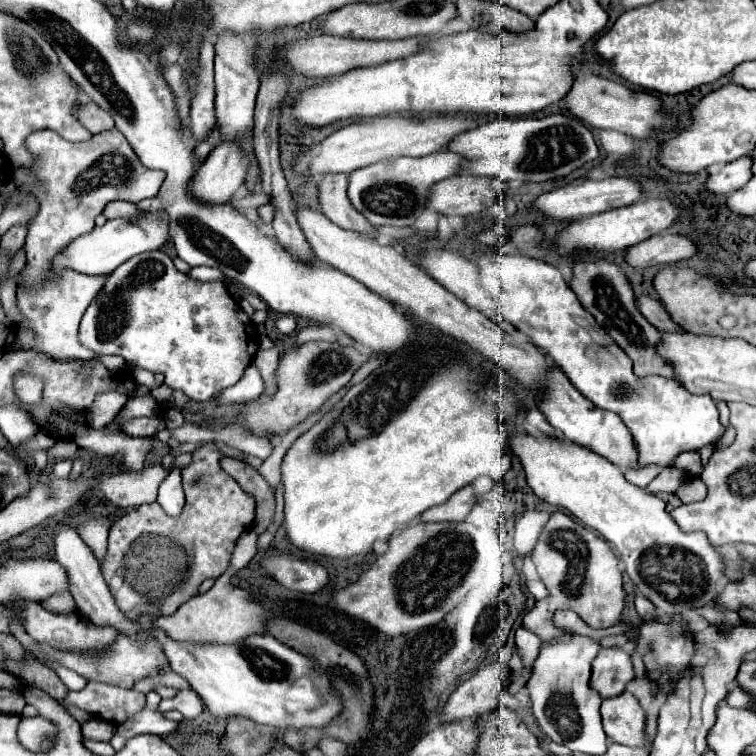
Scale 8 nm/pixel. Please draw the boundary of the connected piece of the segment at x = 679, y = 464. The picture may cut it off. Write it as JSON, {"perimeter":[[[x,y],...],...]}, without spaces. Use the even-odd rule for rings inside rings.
{"perimeter":[[[698,450],[682,452],[680,456],[676,456],[676,458],[674,458],[672,466],[674,466],[674,468],[680,468],[680,470],[684,470],[688,478],[700,478],[700,474],[702,474],[700,452],[698,452]]]}

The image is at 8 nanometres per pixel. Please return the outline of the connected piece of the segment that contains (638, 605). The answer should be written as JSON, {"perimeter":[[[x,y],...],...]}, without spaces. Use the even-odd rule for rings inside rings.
{"perimeter":[[[635,593],[634,604],[640,618],[648,617],[651,620],[654,620],[655,607],[647,598]]]}

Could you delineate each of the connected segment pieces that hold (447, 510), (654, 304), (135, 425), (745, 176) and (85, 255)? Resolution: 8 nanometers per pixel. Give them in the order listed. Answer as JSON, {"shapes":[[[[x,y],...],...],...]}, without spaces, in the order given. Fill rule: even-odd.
{"shapes":[[[[464,486],[458,492],[454,492],[444,504],[426,510],[418,520],[430,520],[430,522],[462,522],[470,514],[472,506],[476,504],[476,494],[472,486]]],[[[640,296],[638,298],[638,308],[644,314],[644,318],[656,326],[660,332],[682,332],[682,328],[670,318],[670,314],[666,312],[666,308],[662,306],[662,302],[654,296]]],[[[136,418],[124,424],[124,432],[130,436],[152,436],[164,428],[162,418]]],[[[744,156],[740,160],[734,160],[730,164],[724,164],[718,172],[712,172],[706,178],[706,190],[712,194],[724,194],[728,196],[730,192],[736,192],[750,180],[750,158]]],[[[140,212],[136,218],[116,218],[106,222],[104,226],[96,226],[90,234],[84,234],[76,240],[70,242],[70,246],[54,260],[56,268],[74,268],[76,272],[82,274],[110,274],[114,272],[120,264],[130,260],[132,256],[150,252],[150,250],[160,250],[168,238],[170,238],[170,218],[166,212]]]]}

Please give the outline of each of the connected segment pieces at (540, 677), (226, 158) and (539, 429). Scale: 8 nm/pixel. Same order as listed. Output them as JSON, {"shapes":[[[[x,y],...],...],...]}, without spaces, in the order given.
{"shapes":[[[[560,636],[540,648],[540,654],[532,666],[532,676],[526,684],[530,690],[532,712],[540,730],[558,744],[584,754],[604,754],[608,738],[600,718],[600,696],[590,692],[590,664],[600,646],[588,636]]],[[[234,142],[218,144],[190,180],[190,196],[202,204],[226,204],[246,178],[246,154]]],[[[538,408],[526,410],[526,430],[534,434],[556,434],[556,430],[546,422],[546,418]]]]}

